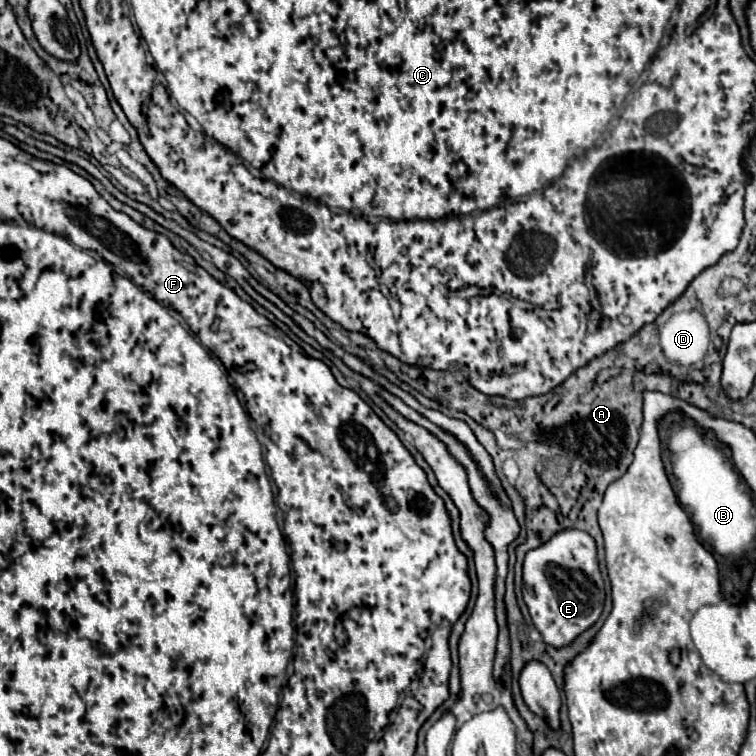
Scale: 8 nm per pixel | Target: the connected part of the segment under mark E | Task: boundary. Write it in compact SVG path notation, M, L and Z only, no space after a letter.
M567 528L549 538L543 546L525 554L523 600L535 628L549 646L561 648L597 622L605 602L603 578L597 566L597 546L591 534Z

